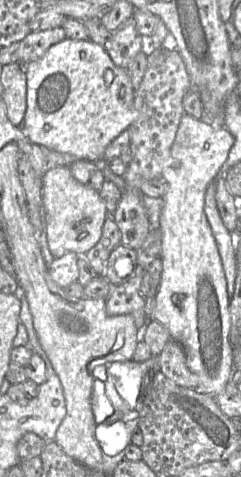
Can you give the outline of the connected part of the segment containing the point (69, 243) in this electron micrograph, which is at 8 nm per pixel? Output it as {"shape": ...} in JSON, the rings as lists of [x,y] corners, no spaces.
{"shape":[[[68,166],[50,167],[42,177],[42,207],[44,213],[44,231],[50,253],[54,258],[68,252],[86,254],[99,240],[108,211],[105,202],[97,190],[83,185],[71,174]]]}

